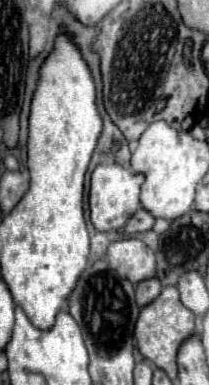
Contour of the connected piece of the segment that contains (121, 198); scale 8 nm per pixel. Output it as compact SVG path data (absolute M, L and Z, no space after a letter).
M104 163L92 171L90 177L90 221L98 231L122 229L126 221L140 209L140 185L144 183L142 175L136 175L130 169L124 169L118 163Z

